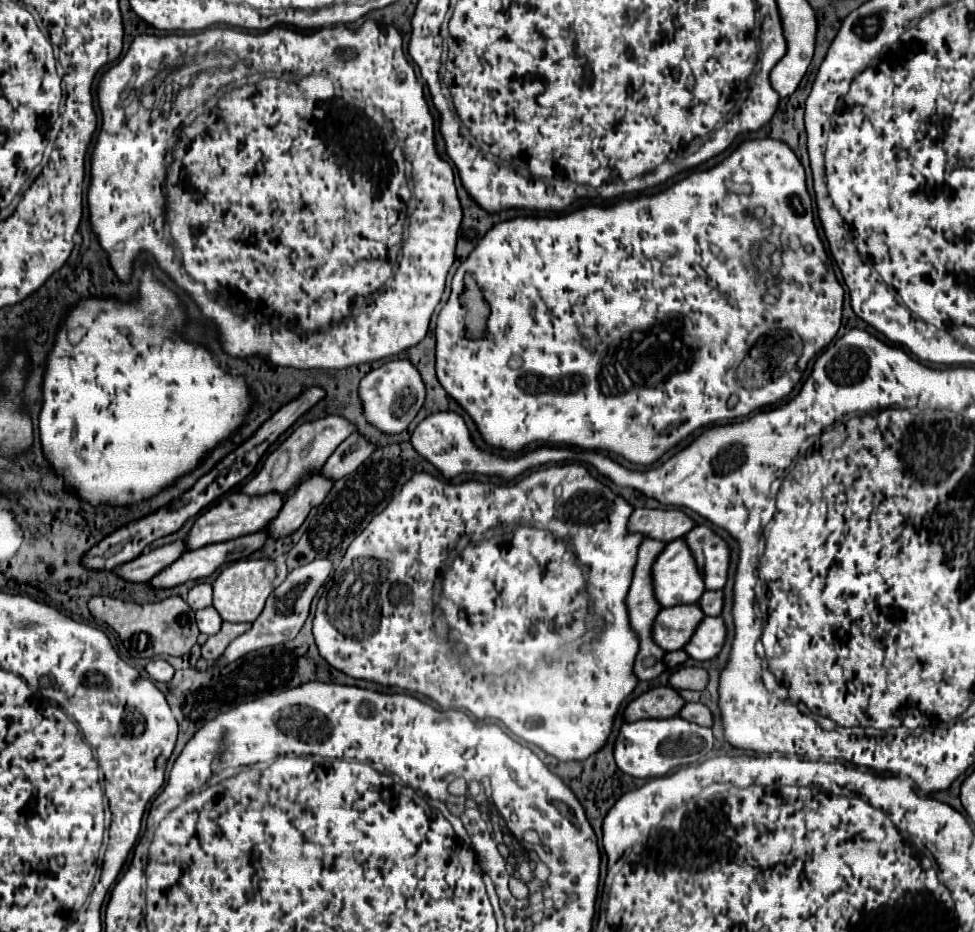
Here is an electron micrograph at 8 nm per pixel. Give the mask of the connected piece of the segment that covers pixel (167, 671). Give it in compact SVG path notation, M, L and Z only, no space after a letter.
M160 658L148 662L146 672L148 672L154 680L158 680L158 682L168 682L168 680L174 676L174 668L172 668L166 660L160 660Z

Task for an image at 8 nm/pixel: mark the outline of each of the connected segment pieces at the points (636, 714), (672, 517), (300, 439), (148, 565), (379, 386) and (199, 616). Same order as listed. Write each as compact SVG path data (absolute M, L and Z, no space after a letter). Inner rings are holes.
M658 686L632 700L624 710L624 718L626 722L636 722L642 718L672 718L680 714L684 704L686 702L678 690L670 686Z
M636 508L630 518L630 532L640 532L648 538L670 542L686 536L696 522L678 508Z
M324 416L324 418L318 418L318 420L314 420L314 422L306 422L306 424L298 426L298 428L290 434L290 438L286 438L286 440L266 458L262 470L260 470L246 486L242 486L240 492L248 494L248 496L252 496L252 494L260 496L260 494L268 494L268 492L282 492L282 494L286 494L288 490L294 490L294 486L296 486L298 482L302 482L304 474L308 474L312 468L314 468L314 470L320 468L320 466L334 454L334 450L336 450L354 430L356 430L356 426L354 426L350 420L346 420L344 416ZM284 452L288 454L288 460L286 460L286 464L280 464L280 456L282 456Z
M176 540L162 548L142 552L136 560L118 566L116 574L130 582L148 582L150 578L154 578L158 572L168 568L174 560L178 560L186 552L188 552L186 540Z
M390 360L362 378L360 400L368 422L372 422L376 428L384 432L396 434L396 432L402 432L422 408L426 400L426 384L418 368L410 360Z
M208 606L208 608L198 610L198 612L196 612L196 622L198 622L200 632L204 632L204 634L208 634L208 636L216 634L216 632L220 630L220 626L222 626L222 618L220 618L220 614L216 612L214 606Z

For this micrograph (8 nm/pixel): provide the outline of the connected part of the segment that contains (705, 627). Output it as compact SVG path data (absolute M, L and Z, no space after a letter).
M706 616L684 648L694 660L710 660L720 654L726 642L726 624L720 616Z

